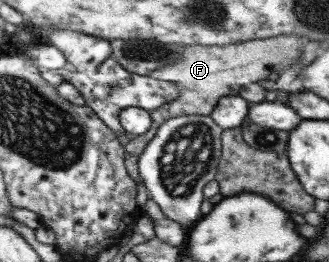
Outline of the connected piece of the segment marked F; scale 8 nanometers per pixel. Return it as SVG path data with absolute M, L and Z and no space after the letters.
M289 33L287 36L281 35L277 38L265 38L259 41L246 41L224 46L187 45L182 48L180 57L176 61L148 72L146 75L151 78L172 82L178 90L178 95L159 108L148 111L151 117L150 127L143 134L129 136L127 144L123 146L124 168L127 174L134 182L142 182L137 172L138 156L163 121L193 113L209 117L212 108L222 96L237 95L242 86L265 80L272 72L280 72L285 64L292 64L296 56L300 54L304 43L305 39Z

